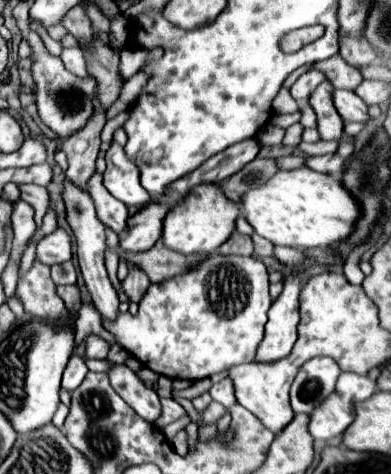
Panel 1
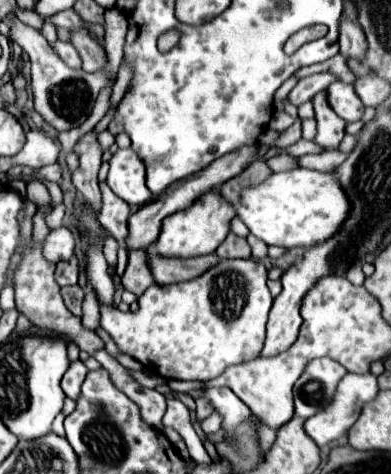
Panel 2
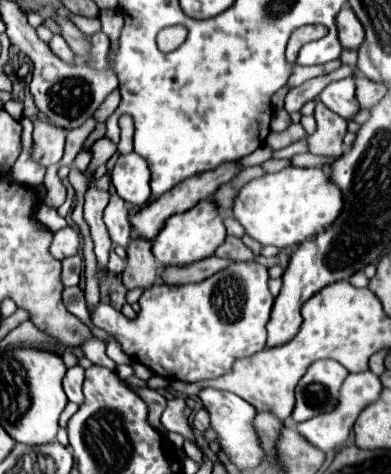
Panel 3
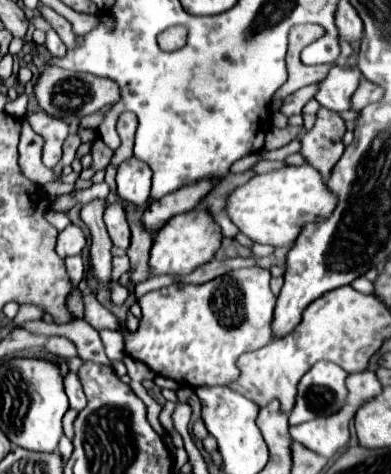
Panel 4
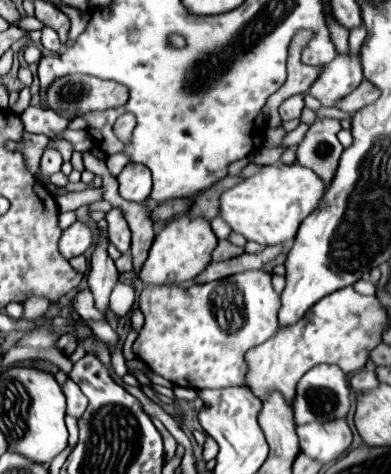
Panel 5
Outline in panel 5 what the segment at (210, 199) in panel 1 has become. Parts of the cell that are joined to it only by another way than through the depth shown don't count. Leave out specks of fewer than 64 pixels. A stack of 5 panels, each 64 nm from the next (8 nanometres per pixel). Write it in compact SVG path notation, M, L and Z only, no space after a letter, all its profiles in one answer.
M182 214L170 220L154 238L148 260L138 272L138 280L144 286L174 286L178 282L194 280L208 264L210 254L216 248L216 236L210 228L210 222L204 218L194 218L190 214Z

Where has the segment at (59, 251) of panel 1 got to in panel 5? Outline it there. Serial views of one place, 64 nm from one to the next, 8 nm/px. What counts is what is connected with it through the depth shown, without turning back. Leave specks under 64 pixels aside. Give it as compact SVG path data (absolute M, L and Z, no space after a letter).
M74 222L68 230L64 230L62 238L60 238L60 252L64 258L74 258L84 254L94 242L94 234L92 228L84 222Z

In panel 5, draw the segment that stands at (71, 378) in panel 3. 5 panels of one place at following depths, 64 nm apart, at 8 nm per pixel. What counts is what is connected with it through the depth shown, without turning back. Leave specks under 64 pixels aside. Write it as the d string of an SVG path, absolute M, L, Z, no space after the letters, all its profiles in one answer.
M70 378L66 380L62 390L64 390L64 396L66 396L66 414L78 420L80 414L84 414L84 410L88 406L86 396L80 392L80 388L76 388L76 384L72 384Z

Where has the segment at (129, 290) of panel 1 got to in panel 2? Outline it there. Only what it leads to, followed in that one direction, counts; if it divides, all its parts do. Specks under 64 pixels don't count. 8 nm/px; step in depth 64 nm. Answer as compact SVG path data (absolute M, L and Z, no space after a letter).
M128 250L128 266L122 274L122 286L136 296L140 296L146 288L154 284L154 276L148 262L146 250Z

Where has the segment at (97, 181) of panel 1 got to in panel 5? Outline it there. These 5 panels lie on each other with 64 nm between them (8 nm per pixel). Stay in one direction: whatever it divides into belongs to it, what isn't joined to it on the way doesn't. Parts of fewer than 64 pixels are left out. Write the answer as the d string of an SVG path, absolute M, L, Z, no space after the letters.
M112 208L108 214L106 214L106 220L108 220L108 238L110 242L122 252L126 254L130 250L130 228L128 228L128 222L124 220L122 212L118 208Z

